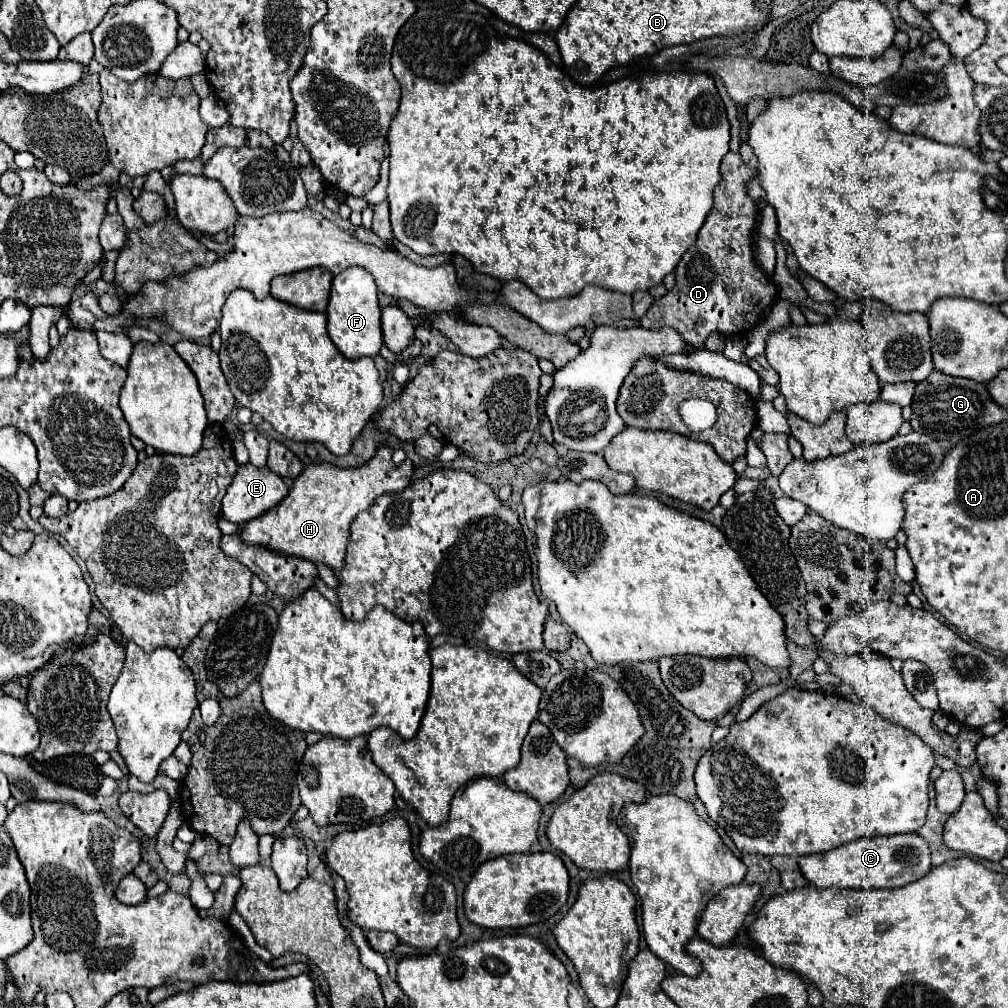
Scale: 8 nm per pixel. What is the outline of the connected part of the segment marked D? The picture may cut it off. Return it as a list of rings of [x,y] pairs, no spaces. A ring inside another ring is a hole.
[[[729,152],[721,162],[723,180],[715,188],[715,204],[697,234],[697,242],[687,250],[675,270],[675,288],[655,300],[641,320],[643,328],[675,328],[687,344],[703,348],[711,332],[739,334],[751,330],[775,296],[773,282],[755,266],[753,232],[757,204],[747,196],[747,184],[757,178],[757,170],[747,168],[739,154]]]

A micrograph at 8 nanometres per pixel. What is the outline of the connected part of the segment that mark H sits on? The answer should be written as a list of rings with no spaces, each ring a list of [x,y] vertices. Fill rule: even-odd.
[[[379,444],[375,456],[363,466],[337,468],[329,462],[311,462],[293,482],[293,488],[275,508],[263,512],[245,524],[241,538],[249,544],[263,544],[271,550],[323,562],[335,570],[343,568],[345,548],[349,544],[349,528],[355,516],[367,510],[373,500],[387,492],[399,492],[411,484],[415,466],[407,458],[395,466],[391,460],[393,450]]]

